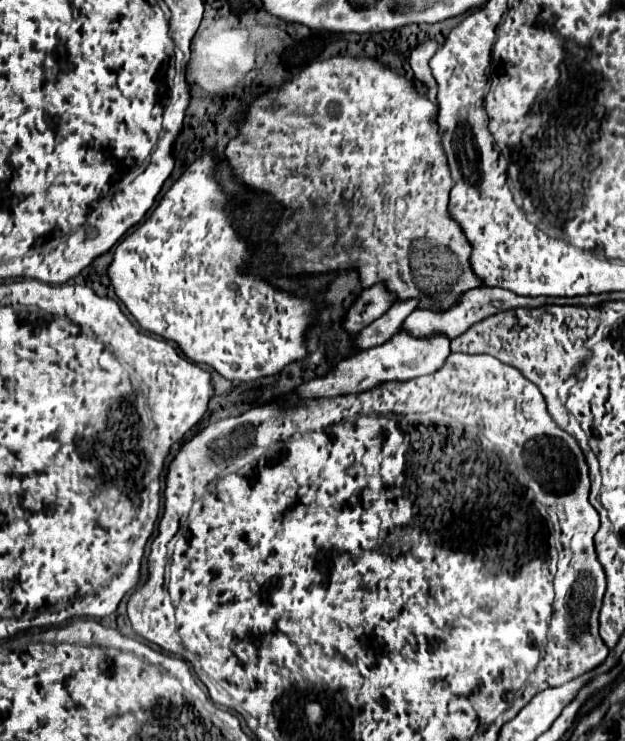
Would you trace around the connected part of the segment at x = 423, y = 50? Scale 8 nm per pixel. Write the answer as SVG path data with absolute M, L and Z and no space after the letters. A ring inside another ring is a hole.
M425 41L411 53L411 59L409 59L417 81L421 81L427 87L427 99L431 99L433 103L437 103L437 81L431 75L429 59L435 55L435 51L437 51L437 43Z

